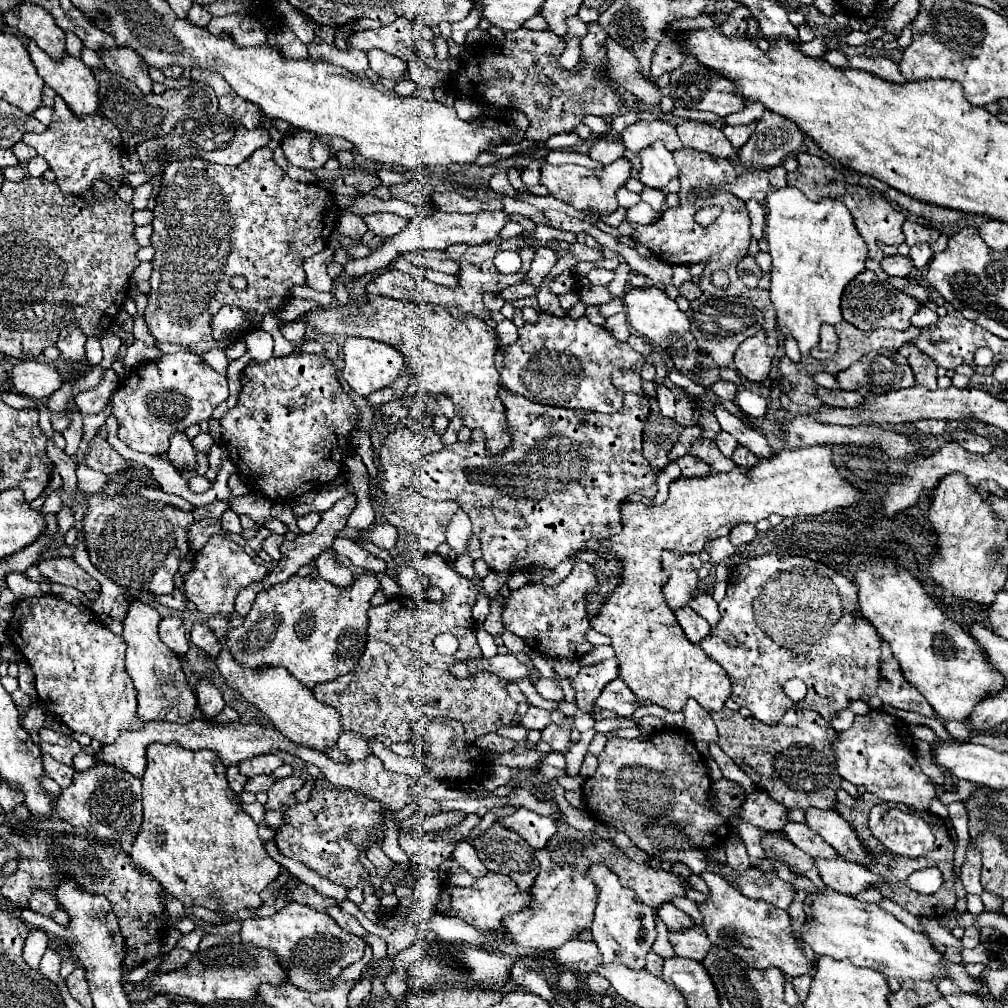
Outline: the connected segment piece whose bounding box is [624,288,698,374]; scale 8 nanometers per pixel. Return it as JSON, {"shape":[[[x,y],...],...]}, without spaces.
{"shape":[[[634,288],[634,290],[626,292],[624,304],[626,304],[630,326],[638,334],[648,338],[652,344],[658,344],[660,348],[664,348],[668,352],[668,356],[674,360],[676,370],[686,374],[686,372],[692,372],[692,368],[696,368],[698,348],[696,348],[696,340],[690,332],[690,320],[684,312],[680,312],[678,304],[666,296],[664,290],[660,290],[660,288]]]}

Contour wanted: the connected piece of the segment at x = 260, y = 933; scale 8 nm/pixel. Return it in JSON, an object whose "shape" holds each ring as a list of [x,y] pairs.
{"shape":[[[288,902],[268,918],[252,918],[242,922],[242,942],[254,942],[258,948],[272,948],[284,964],[288,964],[288,980],[294,986],[318,992],[330,988],[340,972],[364,956],[364,940],[342,930],[326,912],[318,912],[306,904]]]}

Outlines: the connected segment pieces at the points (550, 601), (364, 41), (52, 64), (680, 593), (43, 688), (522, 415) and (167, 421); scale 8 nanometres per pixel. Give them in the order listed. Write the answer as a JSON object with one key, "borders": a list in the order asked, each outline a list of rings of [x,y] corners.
{"borders":[[[[578,562],[570,576],[558,586],[544,588],[540,584],[526,584],[510,594],[504,606],[504,626],[542,656],[576,660],[594,648],[584,636],[590,628],[584,598],[590,590],[596,590],[596,586],[594,568],[584,562]]],[[[400,18],[378,30],[356,32],[348,36],[348,44],[350,44],[350,50],[352,48],[358,48],[358,50],[380,48],[404,62],[410,62],[414,60],[414,46],[418,38],[420,36],[416,34],[416,28],[408,20]]],[[[28,44],[28,52],[30,52],[30,58],[40,74],[40,78],[56,90],[58,96],[62,96],[62,100],[66,102],[66,106],[78,116],[92,116],[92,114],[98,114],[100,110],[100,98],[98,98],[98,80],[94,78],[92,70],[78,58],[74,56],[68,56],[68,60],[62,60],[60,64],[56,64],[56,60],[52,60],[48,54],[40,52],[40,48],[32,48],[32,44]]],[[[664,552],[664,566],[670,572],[670,578],[664,586],[664,598],[672,610],[678,610],[686,606],[694,592],[698,590],[698,570],[702,566],[698,554],[688,556],[670,556],[670,552]]],[[[50,594],[18,600],[14,604],[10,636],[24,654],[26,662],[32,666],[38,704],[46,712],[60,716],[70,730],[88,734],[102,744],[112,744],[120,736],[120,730],[126,732],[142,728],[144,722],[136,720],[136,688],[132,688],[132,680],[124,668],[126,642],[122,636],[112,634],[104,624],[100,624],[90,608],[72,606],[66,600]]],[[[500,390],[506,406],[508,432],[512,434],[512,448],[508,448],[498,460],[486,456],[484,434],[472,432],[468,442],[456,442],[444,446],[440,452],[428,454],[414,464],[412,484],[416,492],[426,498],[448,498],[470,516],[472,532],[480,540],[484,562],[494,572],[518,572],[532,570],[536,564],[554,570],[564,558],[574,552],[584,552],[588,540],[612,538],[620,532],[620,504],[632,494],[654,498],[656,496],[656,472],[648,468],[642,456],[642,430],[650,416],[650,404],[640,394],[624,394],[624,406],[616,414],[600,412],[576,412],[568,408],[536,404],[528,398]]],[[[190,352],[164,354],[162,358],[130,370],[112,394],[112,414],[118,420],[118,438],[132,450],[160,456],[170,446],[170,436],[188,426],[210,420],[214,408],[228,398],[226,376],[212,370]]]]}

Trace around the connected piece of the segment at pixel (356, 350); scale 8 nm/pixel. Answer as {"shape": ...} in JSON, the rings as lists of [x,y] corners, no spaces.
{"shape":[[[348,338],[344,344],[344,370],[342,370],[342,378],[346,380],[346,384],[352,388],[354,394],[366,398],[372,392],[386,388],[388,384],[392,386],[392,382],[404,372],[404,356],[400,356],[400,352],[396,352],[394,348],[388,348],[386,344],[374,342],[374,340],[364,340],[364,338]]]}

